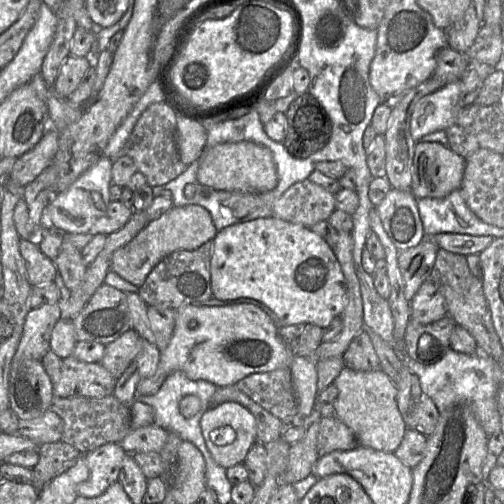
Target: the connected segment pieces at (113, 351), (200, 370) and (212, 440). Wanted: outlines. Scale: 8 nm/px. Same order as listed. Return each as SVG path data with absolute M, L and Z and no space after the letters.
M130 329L106 345L100 363L117 380L140 352L142 342L138 333Z
M249 303L226 306L186 305L177 310L175 327L167 347L160 354L155 374L143 379L136 389L136 396L155 394L165 379L175 371L183 372L190 380L205 380L217 387L234 385L253 373L269 372L280 368L290 368L295 355L278 334L279 325L263 308Z
M237 402L211 406L203 414L200 426L212 459L224 469L243 463L249 449L257 442L255 418L247 408Z

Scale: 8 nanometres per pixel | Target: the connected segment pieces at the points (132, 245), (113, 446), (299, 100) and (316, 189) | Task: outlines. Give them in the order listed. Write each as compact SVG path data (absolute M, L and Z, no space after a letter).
M196 204L173 206L157 219L150 221L130 242L113 253L110 270L140 287L150 271L165 256L177 250L197 249L213 240L217 232L206 208Z
M107 443L85 454L88 478L78 485L77 494L86 498L93 498L103 494L111 484L118 481L125 455L126 452L119 443Z
M308 92L297 96L287 111L287 130L283 142L296 159L306 159L329 141L331 120L322 105Z
M305 179L290 186L273 203L272 213L276 218L309 228L327 221L335 209L334 195Z

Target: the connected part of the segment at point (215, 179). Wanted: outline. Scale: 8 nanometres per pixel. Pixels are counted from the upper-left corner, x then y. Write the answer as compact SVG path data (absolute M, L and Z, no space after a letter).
M251 141L225 142L202 151L198 182L215 190L246 193L265 193L278 183L275 162L270 149Z

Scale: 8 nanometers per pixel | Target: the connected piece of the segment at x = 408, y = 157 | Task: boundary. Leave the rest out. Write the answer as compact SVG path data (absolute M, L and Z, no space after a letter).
M431 76L409 91L398 105L392 108L389 126L384 134L386 153L386 178L392 188L407 191L410 190L412 163L416 142L410 134L410 117L414 107L424 96L442 88L442 82Z

